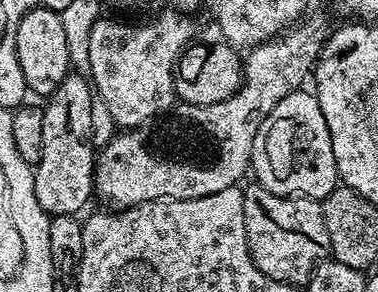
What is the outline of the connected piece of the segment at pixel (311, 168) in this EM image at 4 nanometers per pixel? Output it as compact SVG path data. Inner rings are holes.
M300 91L285 95L273 111L257 127L257 135L253 139L253 155L250 172L255 173L254 180L265 186L271 193L282 197L328 197L340 184L337 163L333 159L333 143L329 139L329 126L325 124L325 115L321 115L321 103L317 103L314 92Z

